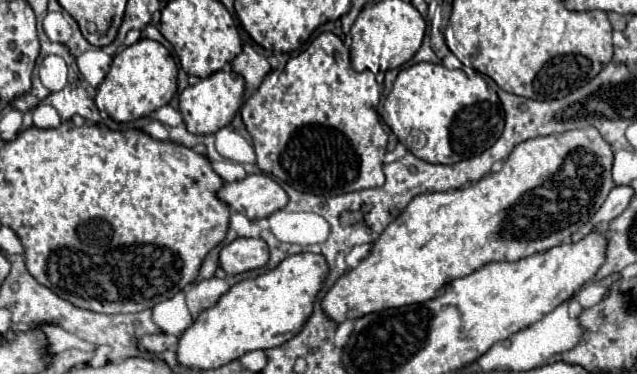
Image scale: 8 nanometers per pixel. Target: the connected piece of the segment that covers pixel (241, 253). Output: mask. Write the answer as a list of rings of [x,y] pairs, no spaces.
[[[235,238],[219,252],[219,266],[225,274],[241,274],[265,266],[269,260],[269,248],[261,238]]]

